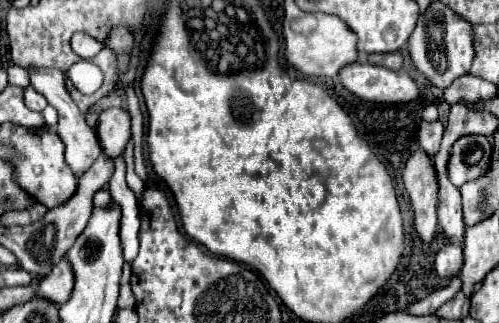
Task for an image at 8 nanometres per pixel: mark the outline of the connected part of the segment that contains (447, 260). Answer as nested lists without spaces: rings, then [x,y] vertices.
[[[447,244],[435,256],[435,270],[441,278],[453,278],[463,268],[463,250],[455,244]]]

